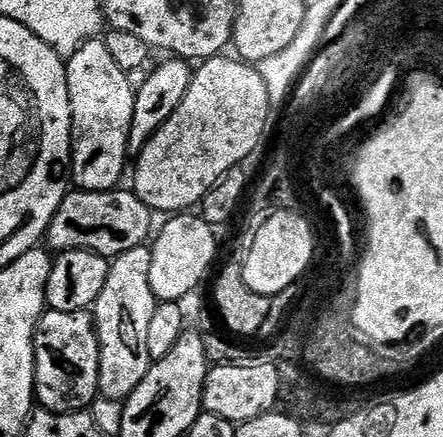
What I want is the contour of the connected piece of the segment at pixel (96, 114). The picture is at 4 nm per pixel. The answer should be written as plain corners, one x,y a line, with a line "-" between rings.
104,39
86,40
75,54
68,57
65,73
67,90
71,102
71,126
73,127
73,162
71,180
83,192
112,192
125,176
125,163
131,160
129,150
129,131
131,118
135,114
135,84
130,73
119,70
115,58
107,51

